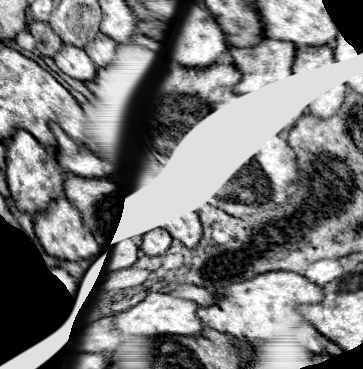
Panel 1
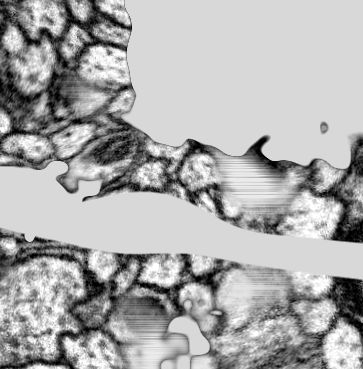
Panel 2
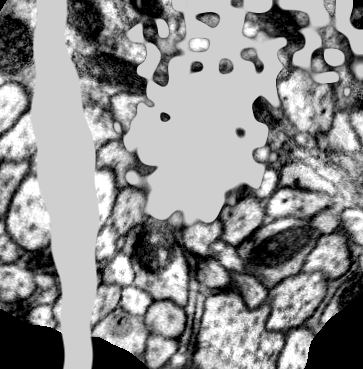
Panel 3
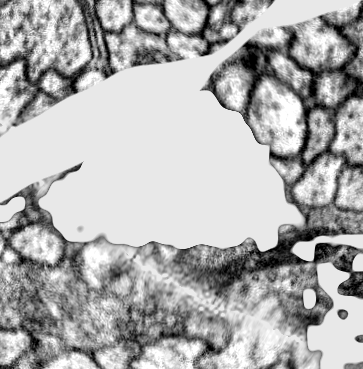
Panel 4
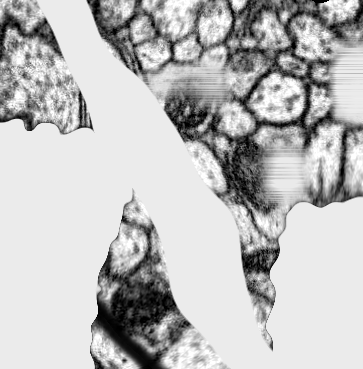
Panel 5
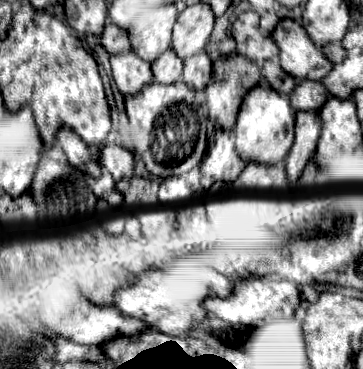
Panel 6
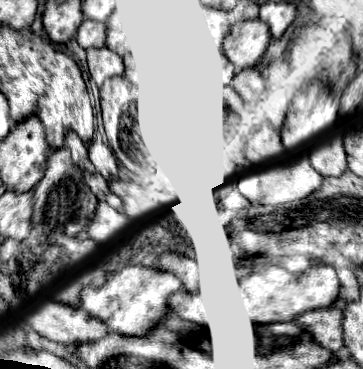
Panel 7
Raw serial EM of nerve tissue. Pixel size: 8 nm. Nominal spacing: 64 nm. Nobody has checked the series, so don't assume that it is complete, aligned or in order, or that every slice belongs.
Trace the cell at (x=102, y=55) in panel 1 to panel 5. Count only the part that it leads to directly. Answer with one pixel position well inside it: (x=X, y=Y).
(x=187, y=50)

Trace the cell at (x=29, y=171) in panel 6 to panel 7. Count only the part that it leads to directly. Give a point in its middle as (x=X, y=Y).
(x=21, y=160)

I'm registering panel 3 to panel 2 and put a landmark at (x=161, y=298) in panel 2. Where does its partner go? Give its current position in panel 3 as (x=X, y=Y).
(x=262, y=231)

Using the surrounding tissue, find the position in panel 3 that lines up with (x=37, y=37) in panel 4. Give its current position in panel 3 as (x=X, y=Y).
(x=248, y=342)

